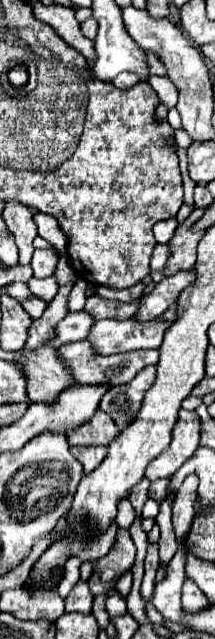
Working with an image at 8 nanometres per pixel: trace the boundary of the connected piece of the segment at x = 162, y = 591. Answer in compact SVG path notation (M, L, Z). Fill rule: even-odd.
M178 550L174 558L170 560L170 574L166 576L166 582L162 586L154 588L154 608L158 608L166 620L178 622L182 618L182 604L180 604L180 592L182 584L186 580L186 552Z

